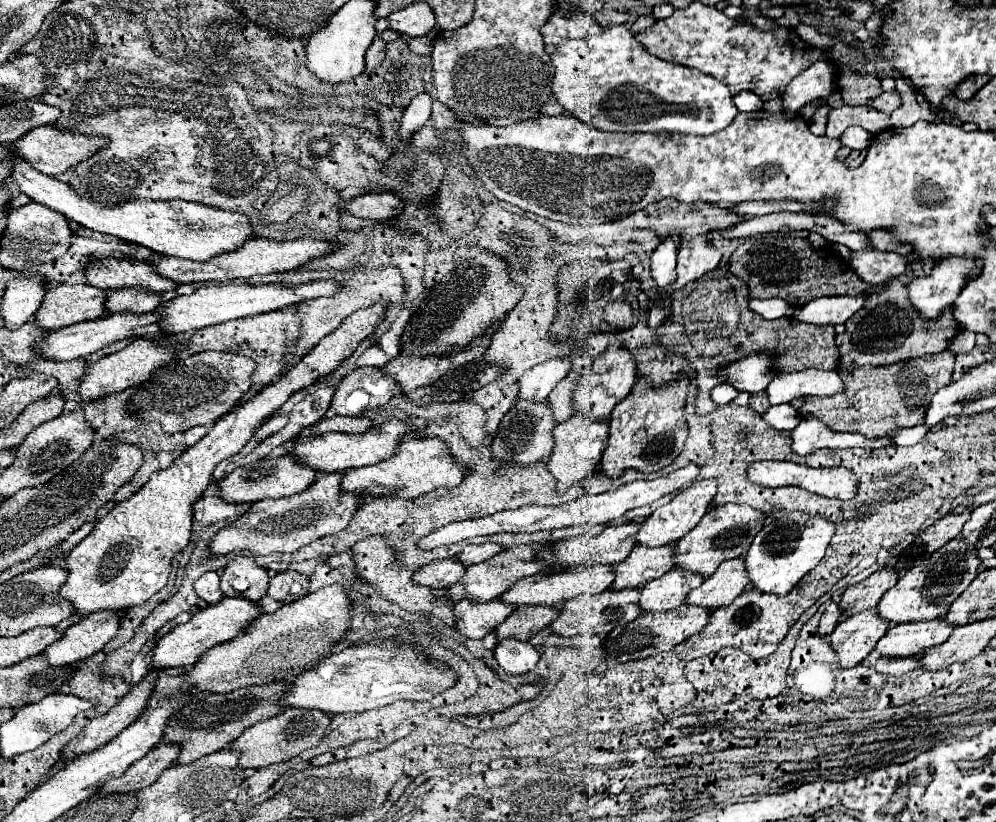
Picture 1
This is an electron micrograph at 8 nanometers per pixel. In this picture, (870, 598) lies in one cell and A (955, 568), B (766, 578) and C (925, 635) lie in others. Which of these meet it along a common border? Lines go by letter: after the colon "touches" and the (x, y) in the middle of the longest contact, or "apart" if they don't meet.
A: touches (887, 591)
B: apart
C: apart

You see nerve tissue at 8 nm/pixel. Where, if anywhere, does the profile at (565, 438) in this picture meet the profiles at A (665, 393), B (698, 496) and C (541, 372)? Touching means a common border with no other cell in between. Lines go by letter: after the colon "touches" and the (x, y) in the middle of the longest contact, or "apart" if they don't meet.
A: touches (606, 444)
B: apart
C: apart

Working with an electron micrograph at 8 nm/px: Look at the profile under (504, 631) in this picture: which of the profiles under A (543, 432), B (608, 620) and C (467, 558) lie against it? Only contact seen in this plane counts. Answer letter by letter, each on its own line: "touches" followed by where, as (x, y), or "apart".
A: apart
B: touches (556, 618)
C: apart

